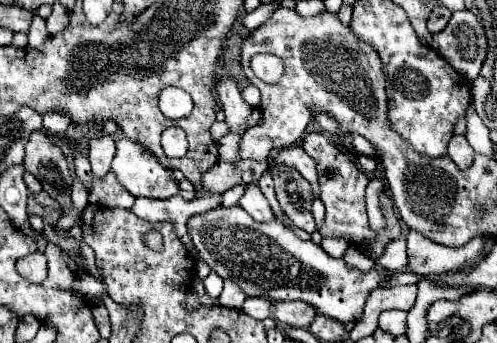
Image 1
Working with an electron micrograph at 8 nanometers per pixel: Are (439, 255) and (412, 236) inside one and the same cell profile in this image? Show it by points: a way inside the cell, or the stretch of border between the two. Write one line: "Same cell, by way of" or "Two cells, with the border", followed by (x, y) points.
Same cell, by way of (423, 250)

